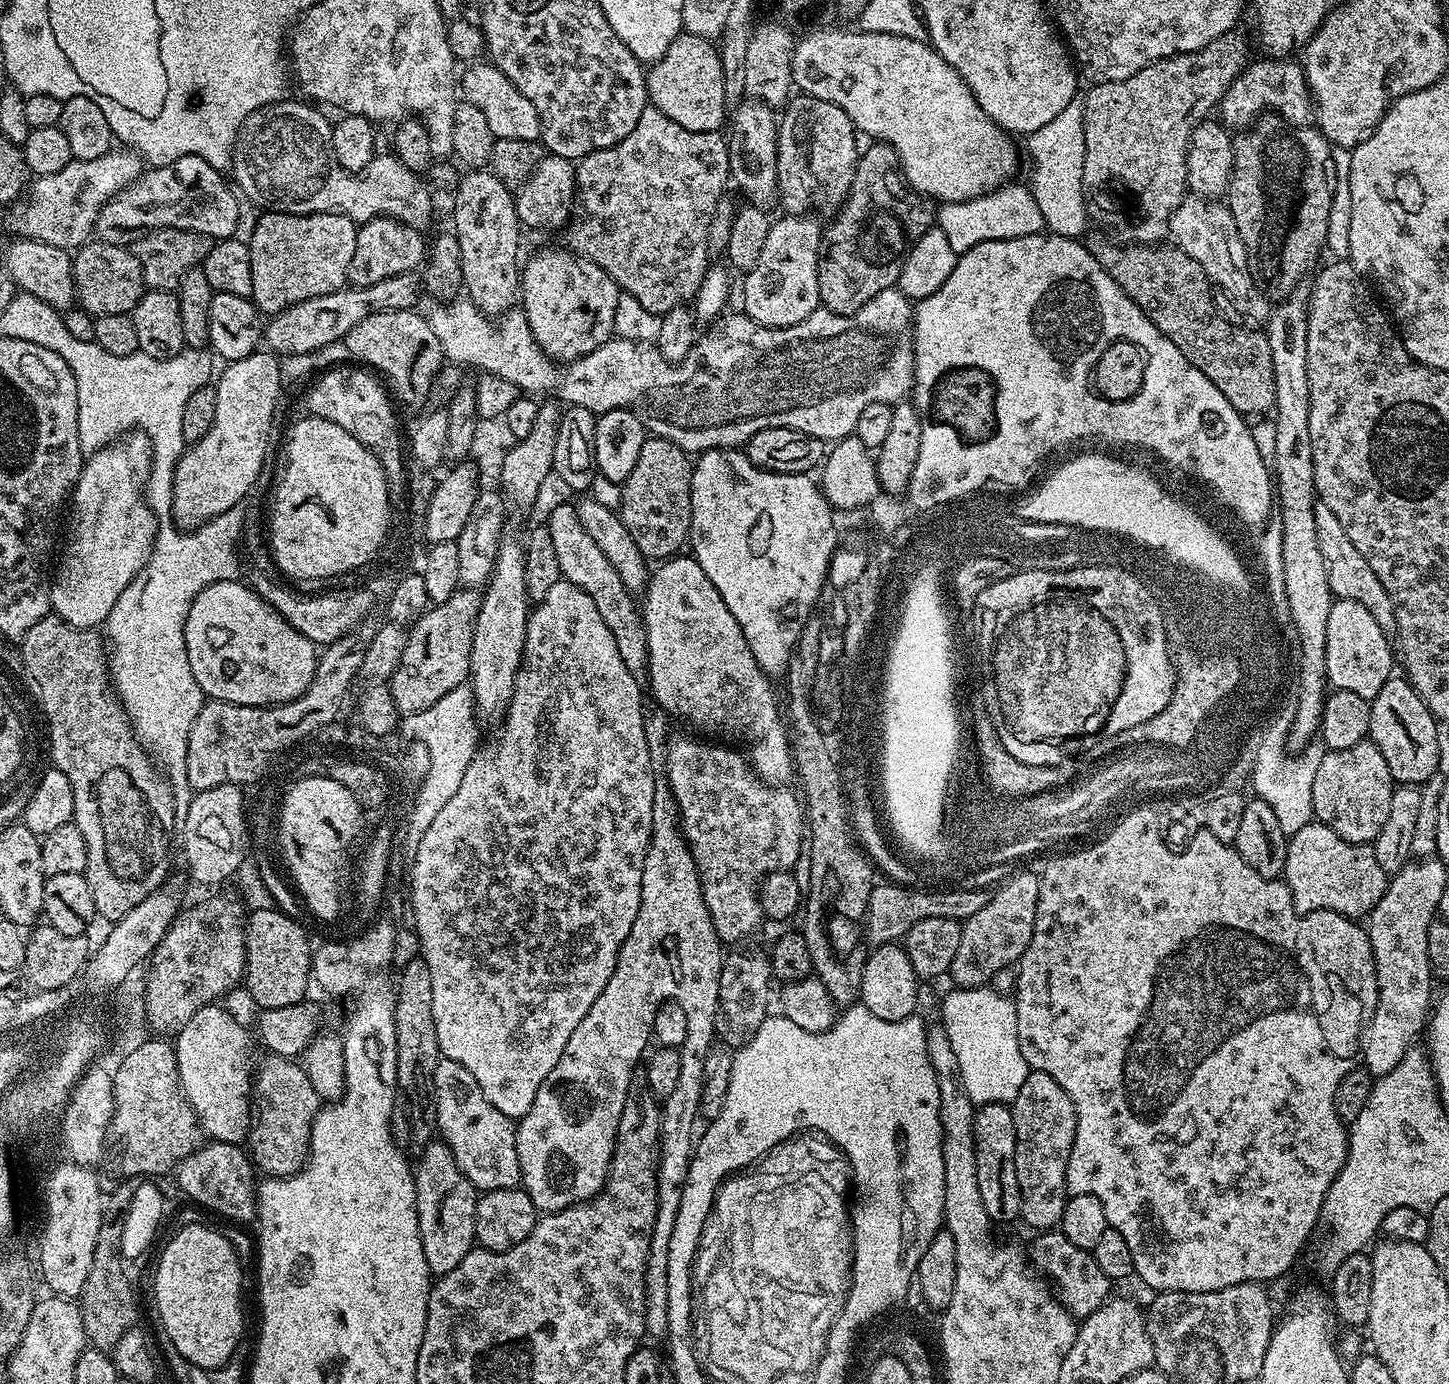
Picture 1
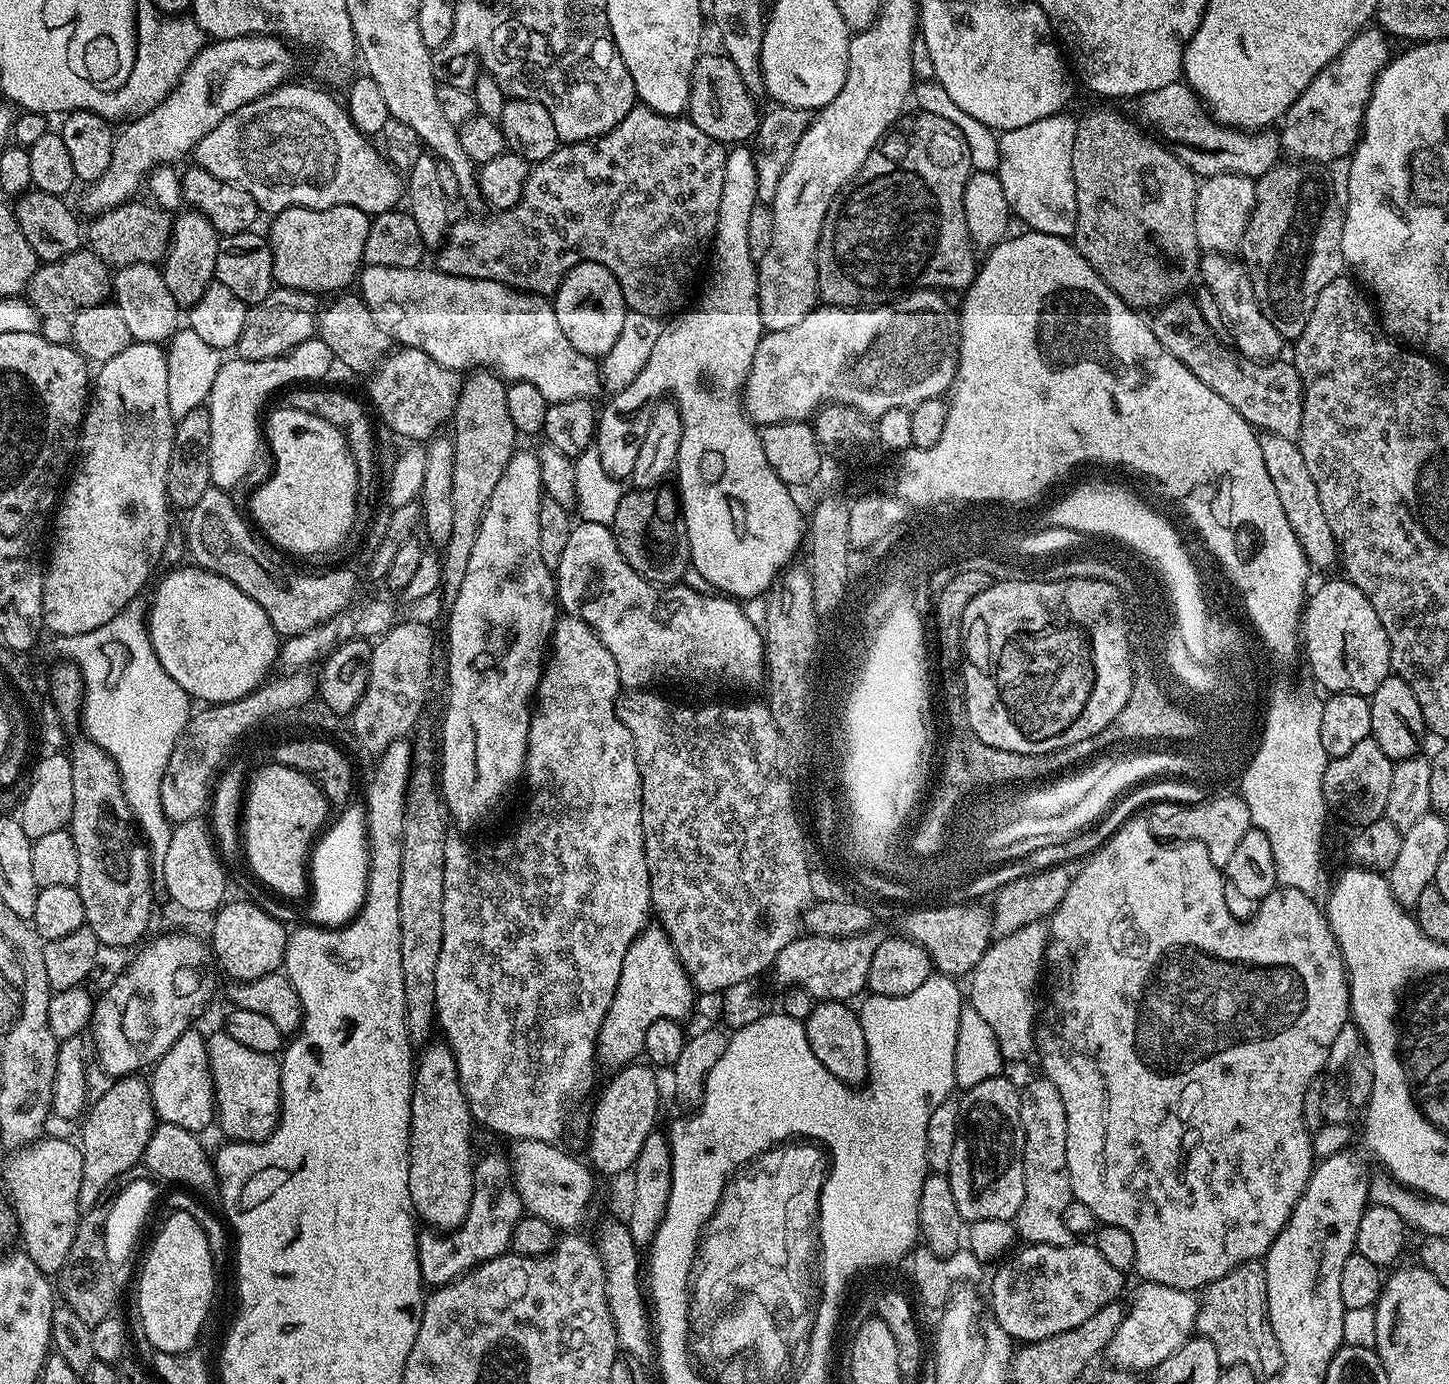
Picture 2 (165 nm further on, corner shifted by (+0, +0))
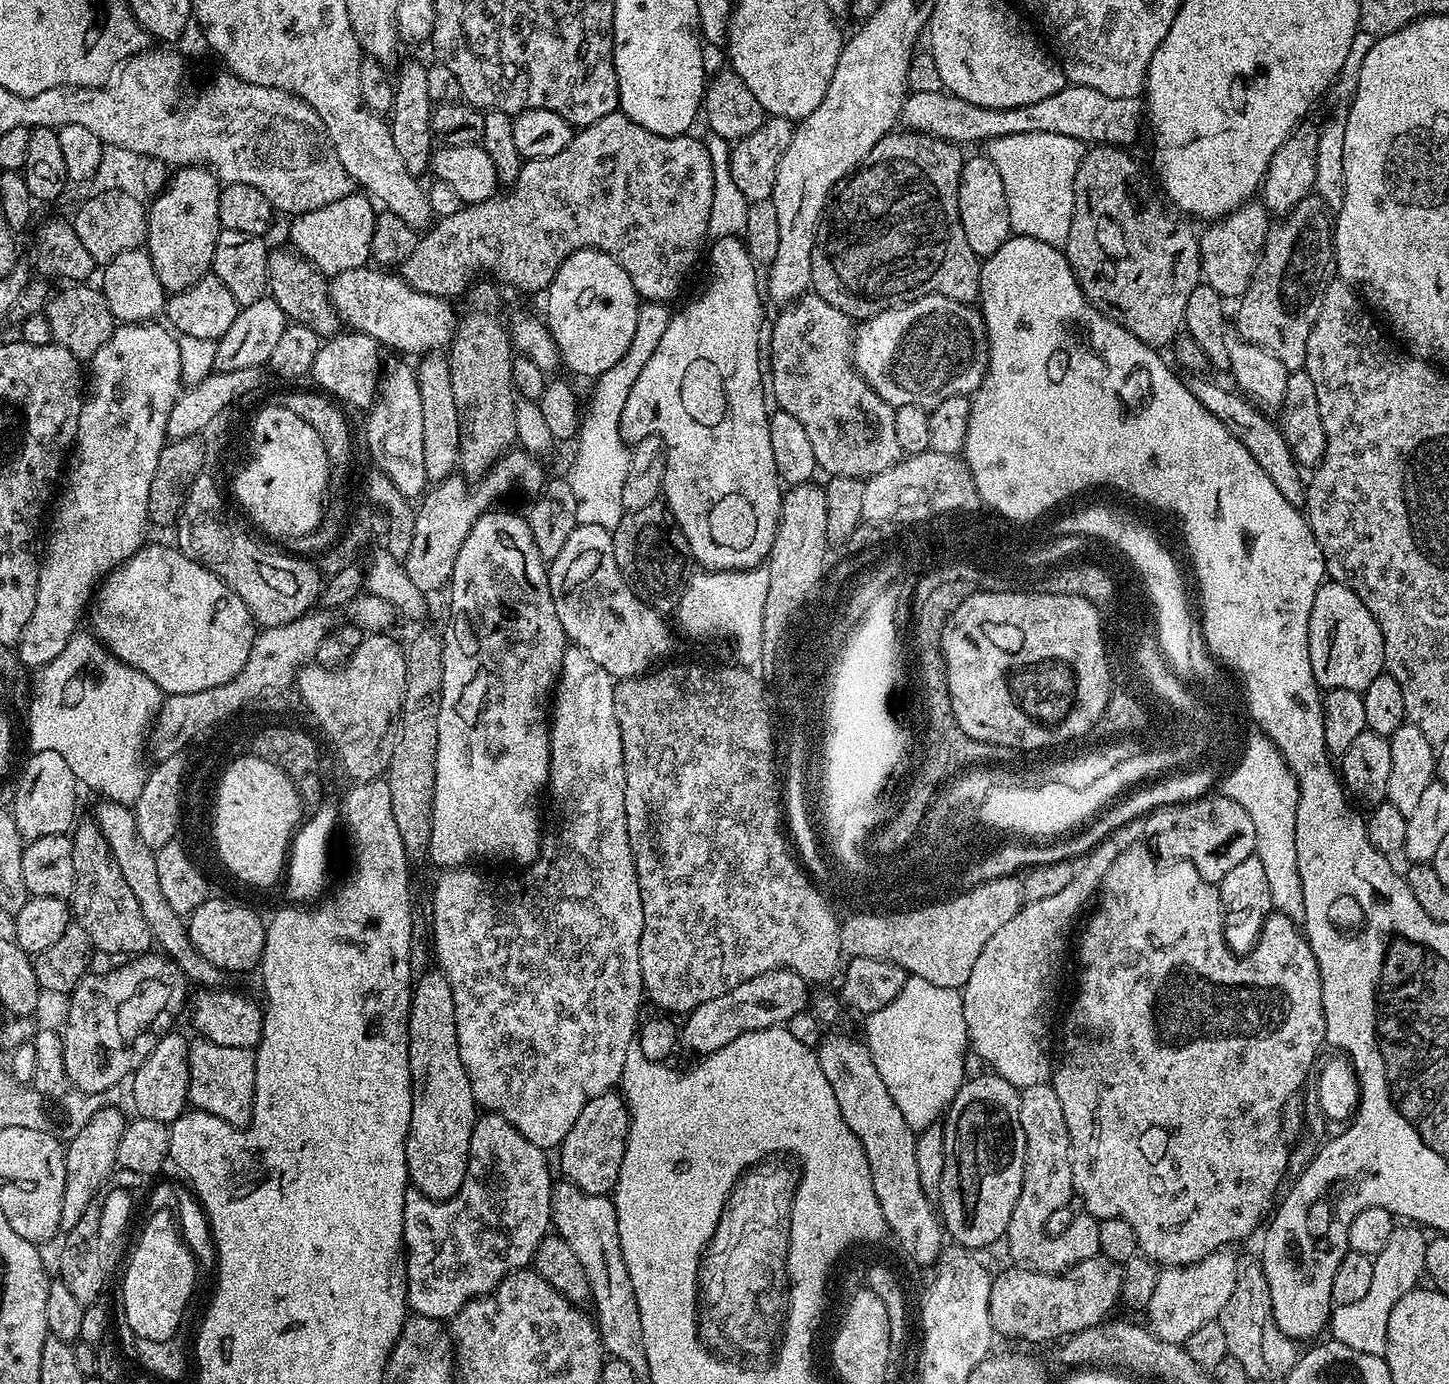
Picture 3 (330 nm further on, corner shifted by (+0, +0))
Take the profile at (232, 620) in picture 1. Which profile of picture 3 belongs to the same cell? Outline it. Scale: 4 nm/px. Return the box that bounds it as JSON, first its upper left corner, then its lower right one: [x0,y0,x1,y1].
[90,544,258,696]

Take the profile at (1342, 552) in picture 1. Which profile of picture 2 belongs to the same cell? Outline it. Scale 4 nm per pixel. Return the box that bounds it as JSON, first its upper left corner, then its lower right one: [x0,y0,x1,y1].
[1259,432,1338,569]

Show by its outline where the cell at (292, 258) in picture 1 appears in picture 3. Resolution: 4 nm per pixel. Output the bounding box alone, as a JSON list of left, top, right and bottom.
[288,194,377,278]

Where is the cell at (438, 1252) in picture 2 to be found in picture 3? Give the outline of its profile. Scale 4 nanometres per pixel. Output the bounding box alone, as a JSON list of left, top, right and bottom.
[402,1112,554,1320]

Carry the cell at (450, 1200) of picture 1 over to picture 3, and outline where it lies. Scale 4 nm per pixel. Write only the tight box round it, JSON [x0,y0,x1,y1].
[406,972,478,1200]

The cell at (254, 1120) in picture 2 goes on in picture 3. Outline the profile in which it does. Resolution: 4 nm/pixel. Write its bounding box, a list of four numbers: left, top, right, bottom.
[188,1038,256,1129]

